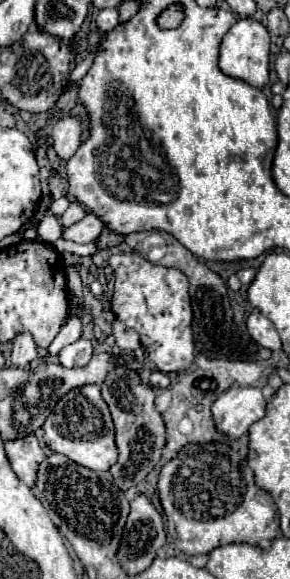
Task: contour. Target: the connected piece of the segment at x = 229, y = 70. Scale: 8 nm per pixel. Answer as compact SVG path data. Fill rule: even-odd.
M251 17L239 19L223 37L221 53L219 53L219 69L233 79L241 79L251 87L261 89L269 81L269 45L271 45L269 33L263 23Z

